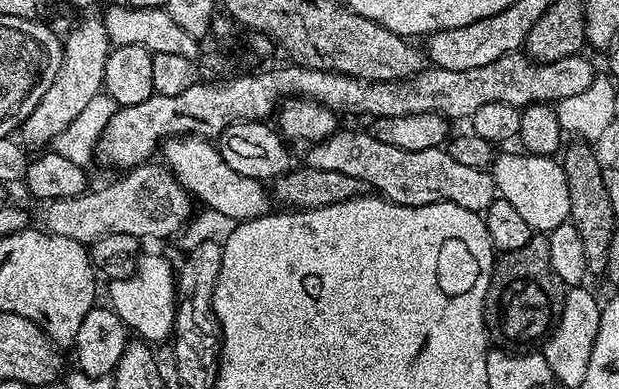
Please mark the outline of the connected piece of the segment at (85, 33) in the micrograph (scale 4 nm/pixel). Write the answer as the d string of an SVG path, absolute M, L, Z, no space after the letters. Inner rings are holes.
M86 16L70 35L65 35L62 67L56 80L52 80L52 88L44 92L38 107L22 121L20 138L27 147L49 147L54 138L60 136L60 132L64 132L64 128L68 128L68 124L72 124L72 120L76 120L76 116L84 112L84 108L88 108L88 100L103 93L104 64L108 64L112 43L101 17L88 17L92 16Z

